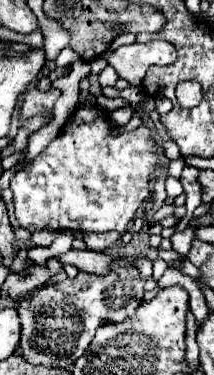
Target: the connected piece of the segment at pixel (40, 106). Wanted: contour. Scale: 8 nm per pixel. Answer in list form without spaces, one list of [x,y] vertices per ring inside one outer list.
[[[31,88],[29,92],[25,92],[25,100],[21,106],[19,114],[20,127],[27,121],[27,118],[45,112],[45,110],[53,110],[55,100],[61,96],[61,92],[57,88],[51,88],[49,92],[41,92],[37,88]]]

